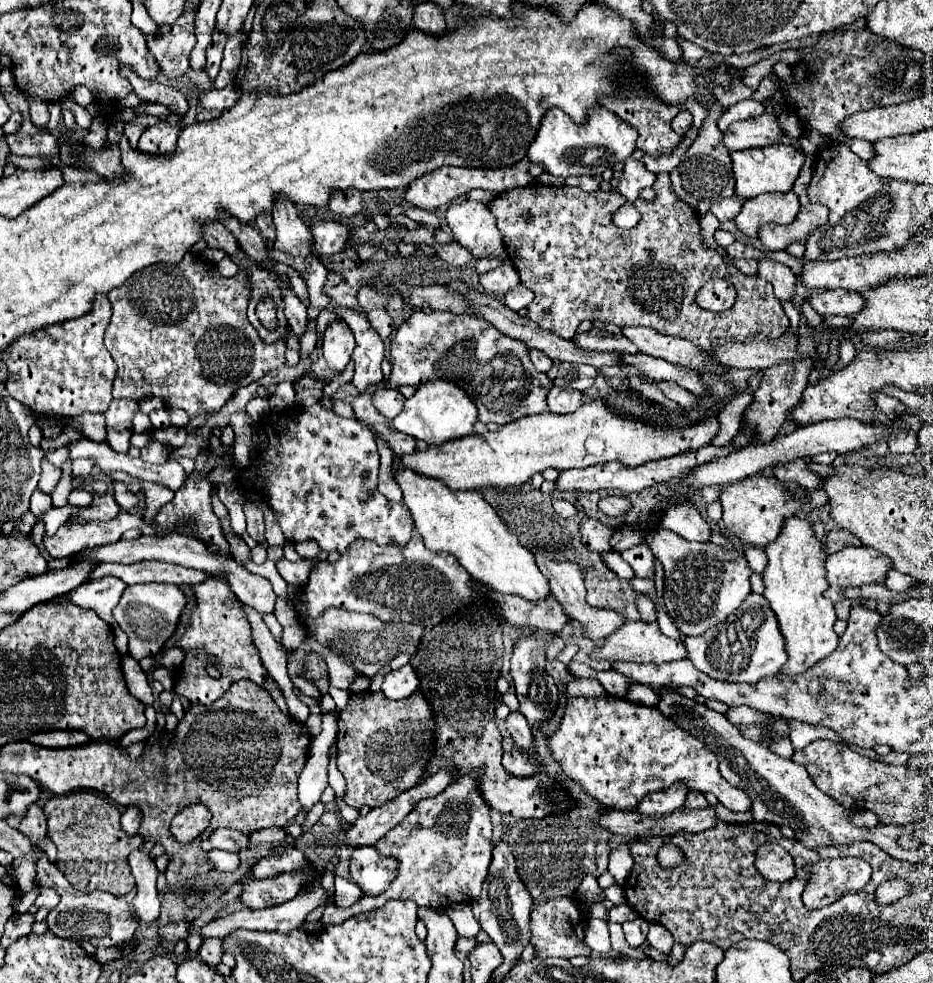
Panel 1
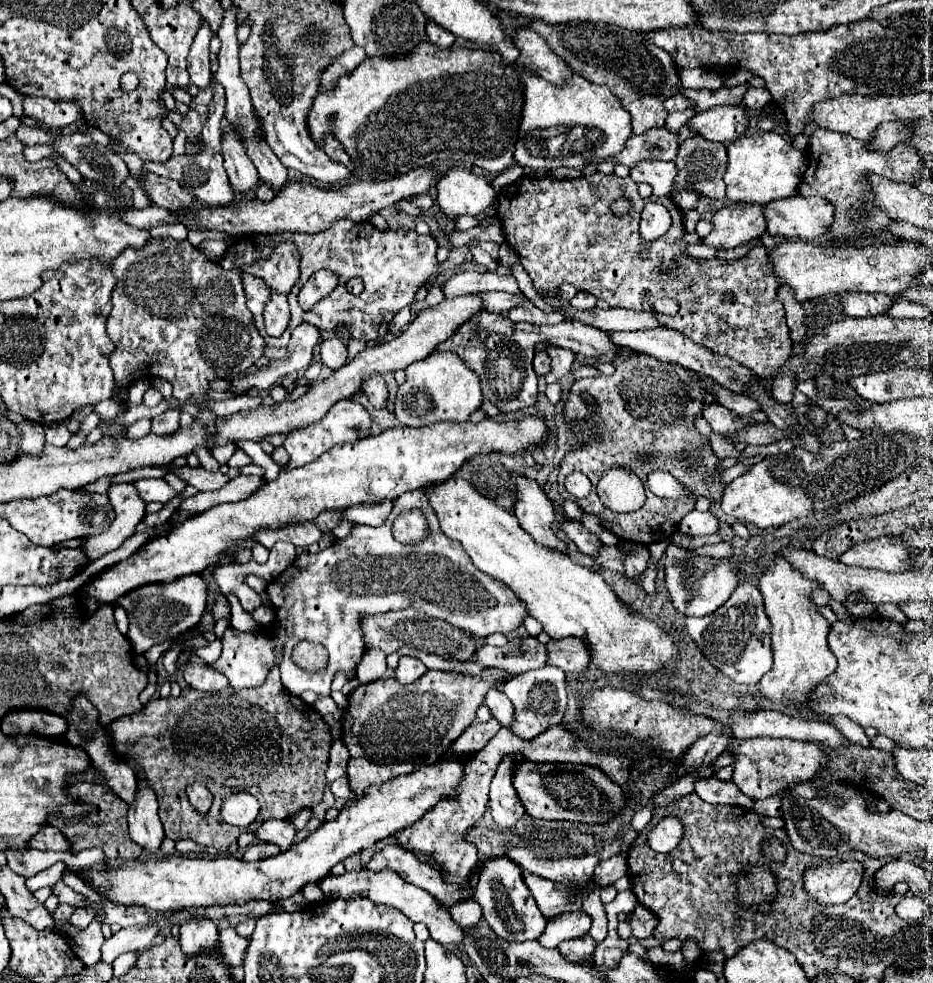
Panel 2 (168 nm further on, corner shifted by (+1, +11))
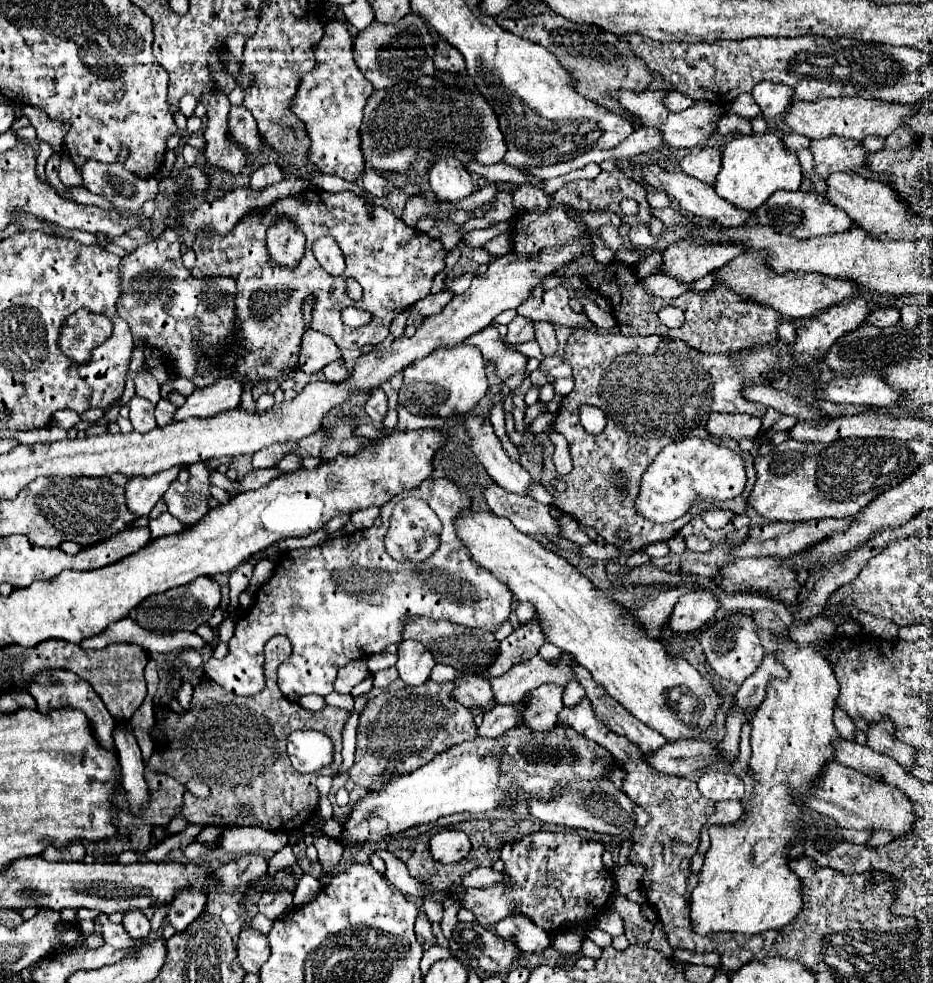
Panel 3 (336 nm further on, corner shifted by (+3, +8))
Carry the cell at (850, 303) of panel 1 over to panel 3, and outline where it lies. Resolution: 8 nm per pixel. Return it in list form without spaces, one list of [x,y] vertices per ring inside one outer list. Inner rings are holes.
[[[879,308],[879,310],[869,314],[867,322],[877,326],[877,328],[885,328],[885,326],[897,324],[899,322],[899,310],[897,308]]]

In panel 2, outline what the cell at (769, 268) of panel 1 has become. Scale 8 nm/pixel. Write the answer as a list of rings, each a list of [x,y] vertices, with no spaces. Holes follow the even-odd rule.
[[[783,285],[779,287],[779,293],[777,293],[779,301],[785,305],[785,313],[787,313],[787,325],[791,329],[791,339],[795,341],[795,347],[793,351],[795,353],[801,353],[801,347],[797,345],[799,341],[805,339],[805,311],[803,307],[795,301],[795,297],[791,297],[791,293],[787,293],[787,289],[783,289]]]

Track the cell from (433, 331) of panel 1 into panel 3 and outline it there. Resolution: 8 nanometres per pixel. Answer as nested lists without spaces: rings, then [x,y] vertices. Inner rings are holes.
[[[489,326],[473,336],[469,336],[465,340],[465,344],[471,344],[471,346],[477,346],[483,354],[483,358],[487,362],[493,362],[497,364],[497,376],[505,382],[511,374],[517,374],[517,372],[525,372],[525,364],[527,364],[527,356],[523,356],[521,352],[515,352],[511,350],[499,336],[497,328],[495,326]]]

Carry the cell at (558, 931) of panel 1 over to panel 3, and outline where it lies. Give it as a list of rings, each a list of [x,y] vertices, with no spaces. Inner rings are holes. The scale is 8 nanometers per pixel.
[[[585,938],[585,940],[583,940],[581,956],[589,956],[589,958],[593,958],[593,960],[599,960],[599,958],[601,958],[601,954],[603,954],[603,950],[601,950],[597,944],[593,944],[589,938]]]

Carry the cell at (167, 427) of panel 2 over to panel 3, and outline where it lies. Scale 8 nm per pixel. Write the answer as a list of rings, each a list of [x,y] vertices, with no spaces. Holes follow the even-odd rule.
[[[161,398],[157,402],[157,408],[155,408],[155,418],[157,418],[157,426],[165,426],[165,424],[171,424],[173,420],[173,412],[177,408],[167,400],[167,398]]]

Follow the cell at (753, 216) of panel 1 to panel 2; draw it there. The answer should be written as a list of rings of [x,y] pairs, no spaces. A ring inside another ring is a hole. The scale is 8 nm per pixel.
[[[739,203],[721,207],[713,217],[713,231],[703,239],[703,243],[731,249],[759,239],[767,231],[767,219],[763,209],[763,205]]]

